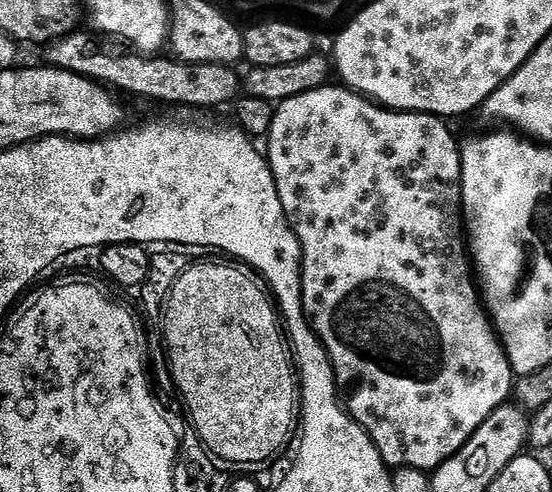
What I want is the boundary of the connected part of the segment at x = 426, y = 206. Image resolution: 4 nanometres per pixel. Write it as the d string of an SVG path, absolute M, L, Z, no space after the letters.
M328 84L278 103L271 133L265 139L265 157L271 164L277 196L281 196L281 208L285 208L291 231L297 236L303 253L303 313L331 357L335 384L346 413L373 440L377 452L383 458L383 465L388 468L404 466L434 472L442 462L452 458L471 439L473 432L485 424L487 417L513 394L511 365L495 327L491 325L473 277L473 262L465 241L463 221L461 142L451 135L447 126L450 125L435 114L388 110L342 84Z

